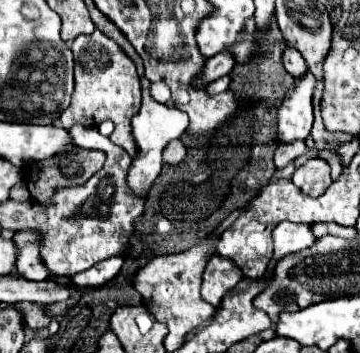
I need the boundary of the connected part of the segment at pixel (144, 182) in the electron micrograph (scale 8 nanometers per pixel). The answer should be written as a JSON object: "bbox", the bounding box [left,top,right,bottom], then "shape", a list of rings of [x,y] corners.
{"bbox":[128,78,188,194],"shape":[[[140,78],[140,86],[142,86],[142,105],[140,112],[132,118],[132,134],[134,134],[134,140],[138,146],[138,158],[132,160],[132,168],[128,172],[128,184],[132,186],[132,190],[136,194],[148,192],[148,188],[152,186],[156,176],[160,174],[164,146],[170,140],[182,136],[188,126],[188,116],[182,110],[175,107],[168,108],[166,104],[160,104],[150,96],[150,82],[146,78]]]}

